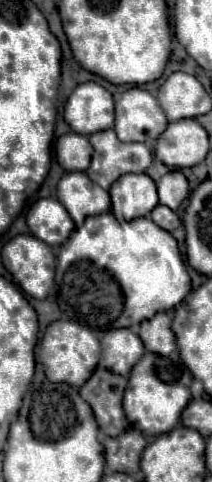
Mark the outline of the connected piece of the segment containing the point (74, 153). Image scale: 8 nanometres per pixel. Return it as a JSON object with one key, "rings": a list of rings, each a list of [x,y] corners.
{"rings":[[[66,133],[56,141],[56,159],[66,171],[86,171],[94,149],[86,135]]]}

